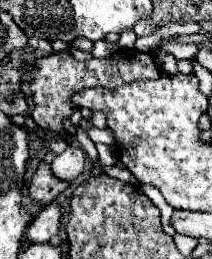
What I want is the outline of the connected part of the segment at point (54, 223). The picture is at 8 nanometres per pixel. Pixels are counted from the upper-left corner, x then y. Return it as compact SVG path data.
M48 205L44 207L28 225L26 229L26 243L48 243L50 237L54 237L58 233L58 225L60 225L60 209L56 205Z

